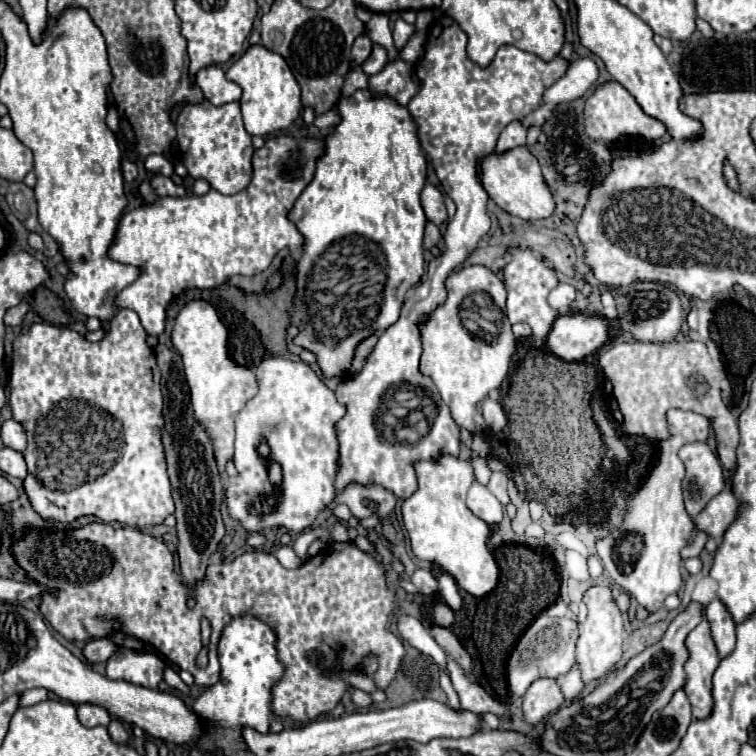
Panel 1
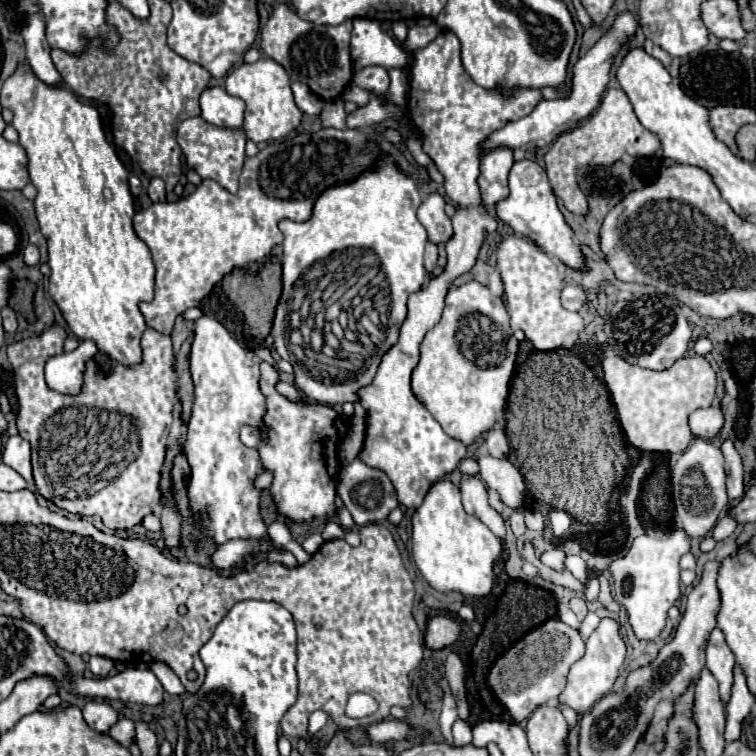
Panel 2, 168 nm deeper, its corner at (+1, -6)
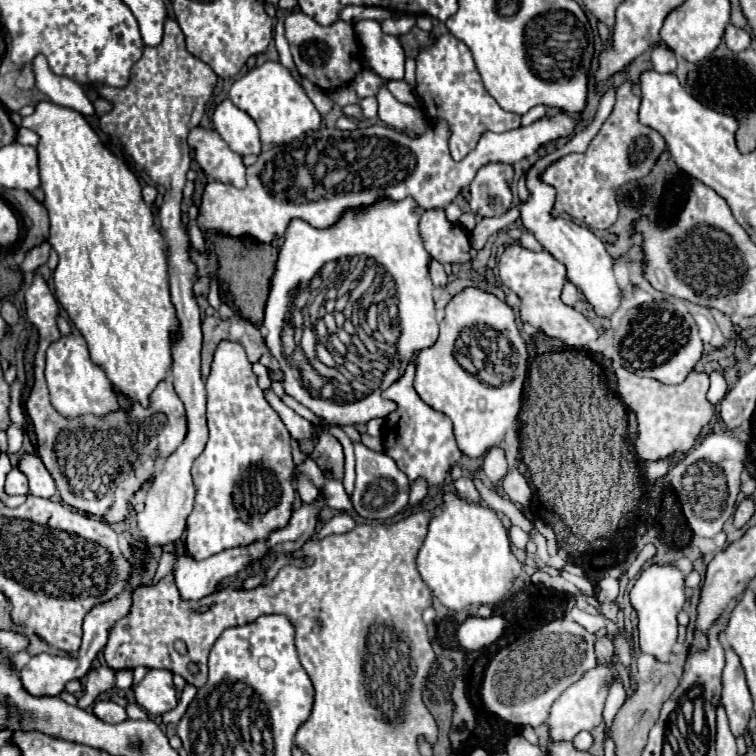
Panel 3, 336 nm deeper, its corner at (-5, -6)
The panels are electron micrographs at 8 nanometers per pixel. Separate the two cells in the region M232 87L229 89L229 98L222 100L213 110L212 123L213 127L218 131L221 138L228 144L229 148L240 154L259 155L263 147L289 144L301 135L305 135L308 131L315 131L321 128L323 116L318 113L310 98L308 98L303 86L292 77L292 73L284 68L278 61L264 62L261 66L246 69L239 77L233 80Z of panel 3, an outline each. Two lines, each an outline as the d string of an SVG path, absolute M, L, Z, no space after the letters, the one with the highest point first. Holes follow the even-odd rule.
M279 61L264 62L261 66L244 70L231 86L229 99L254 119L263 147L289 144L308 131L319 130L323 124L323 121L320 122L323 116L318 113L303 86Z
M229 98L222 100L213 110L213 127L232 151L242 157L260 154L263 146L259 130L247 112L237 108Z

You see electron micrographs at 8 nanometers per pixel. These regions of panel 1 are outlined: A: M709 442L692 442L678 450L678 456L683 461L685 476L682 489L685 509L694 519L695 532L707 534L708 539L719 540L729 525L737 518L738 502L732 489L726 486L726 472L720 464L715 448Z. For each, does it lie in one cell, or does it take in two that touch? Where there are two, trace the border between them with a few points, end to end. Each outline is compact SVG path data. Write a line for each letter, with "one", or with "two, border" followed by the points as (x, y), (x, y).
A: two, border (726, 486), (709, 501), (694, 518)

